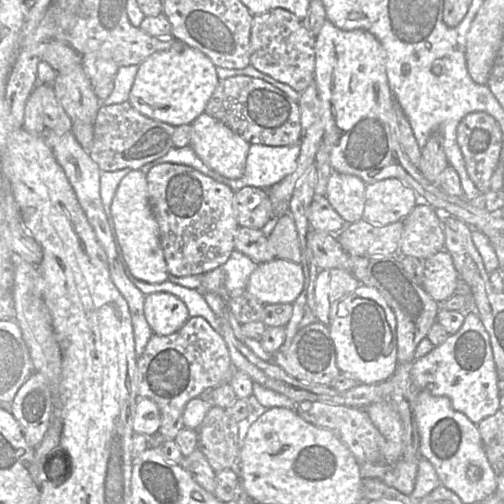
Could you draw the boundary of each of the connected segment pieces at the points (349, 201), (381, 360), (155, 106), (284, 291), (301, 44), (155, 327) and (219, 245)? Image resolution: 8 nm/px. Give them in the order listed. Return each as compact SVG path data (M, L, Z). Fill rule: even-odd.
M332 171L325 197L346 224L363 217L366 183L358 176Z
M360 284L340 301L337 314L328 326L341 373L351 374L361 384L380 383L394 374L398 365L396 316L377 289Z
M176 40L169 49L152 54L138 65L128 102L139 113L173 127L178 127L183 124L191 124L198 116L205 112L206 105L218 83L219 78L216 66L210 58L198 49Z
M273 259L258 264L245 291L265 305L293 303L303 285L304 273L300 263Z
M276 8L253 15L250 33L250 65L302 93L314 82L315 37L293 13Z
M167 292L145 295L144 316L154 334L170 335L190 317L185 303Z
M168 162L152 167L146 173L146 181L169 275L204 274L222 266L235 250L234 239L239 228L233 203L235 192L190 166Z

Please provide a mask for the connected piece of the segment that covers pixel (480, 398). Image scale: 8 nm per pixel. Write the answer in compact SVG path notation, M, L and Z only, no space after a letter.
M474 309L466 311L463 325L455 334L450 335L442 344L434 347L425 356L412 362L411 378L420 391L426 390L434 396L447 397L454 410L463 413L476 425L500 409L498 378L490 337L480 316Z

